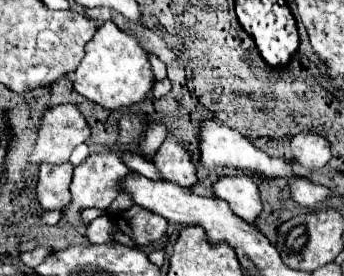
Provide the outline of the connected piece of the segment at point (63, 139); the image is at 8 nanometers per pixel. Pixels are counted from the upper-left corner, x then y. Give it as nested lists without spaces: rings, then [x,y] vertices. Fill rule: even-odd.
[[[71,103],[45,111],[37,125],[37,139],[29,155],[31,163],[65,163],[71,151],[89,139],[89,127]]]

